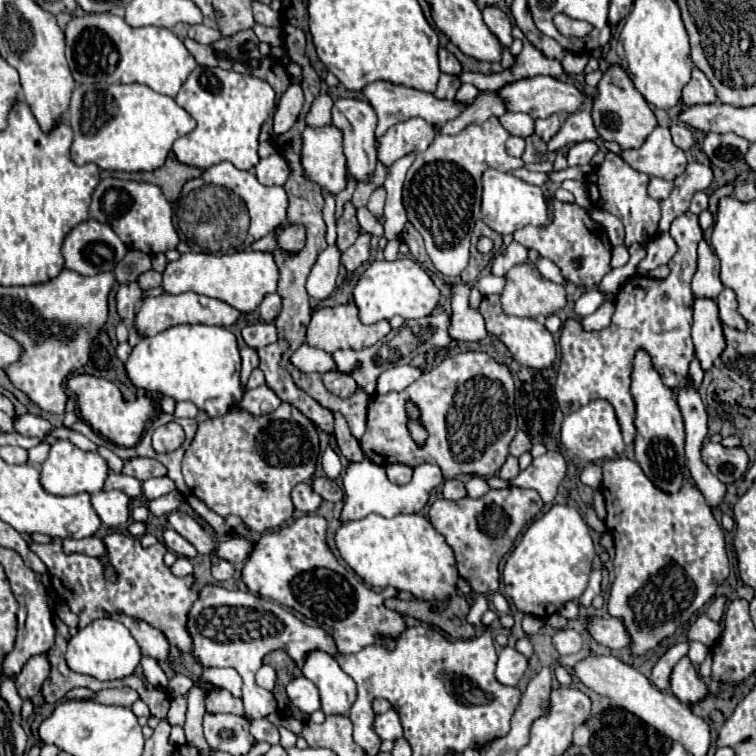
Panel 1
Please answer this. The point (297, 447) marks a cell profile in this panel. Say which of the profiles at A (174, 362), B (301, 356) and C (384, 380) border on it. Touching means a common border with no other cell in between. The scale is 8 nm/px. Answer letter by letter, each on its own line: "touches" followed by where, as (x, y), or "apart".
A: touches (225, 413)
B: apart
C: apart

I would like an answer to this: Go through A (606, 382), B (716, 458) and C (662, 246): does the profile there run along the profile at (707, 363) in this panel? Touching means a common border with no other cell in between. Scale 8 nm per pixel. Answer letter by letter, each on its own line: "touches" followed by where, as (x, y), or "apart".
A: touches (691, 327)
B: apart
C: apart

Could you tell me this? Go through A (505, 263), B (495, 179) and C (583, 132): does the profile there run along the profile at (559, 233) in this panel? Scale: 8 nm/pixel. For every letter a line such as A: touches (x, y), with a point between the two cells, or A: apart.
A: touches (521, 244)
B: touches (537, 226)
C: apart

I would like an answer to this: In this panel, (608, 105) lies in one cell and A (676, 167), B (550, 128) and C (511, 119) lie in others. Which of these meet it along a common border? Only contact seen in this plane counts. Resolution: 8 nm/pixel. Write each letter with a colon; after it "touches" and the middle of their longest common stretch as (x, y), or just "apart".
A: touches (643, 141)
B: apart
C: apart

